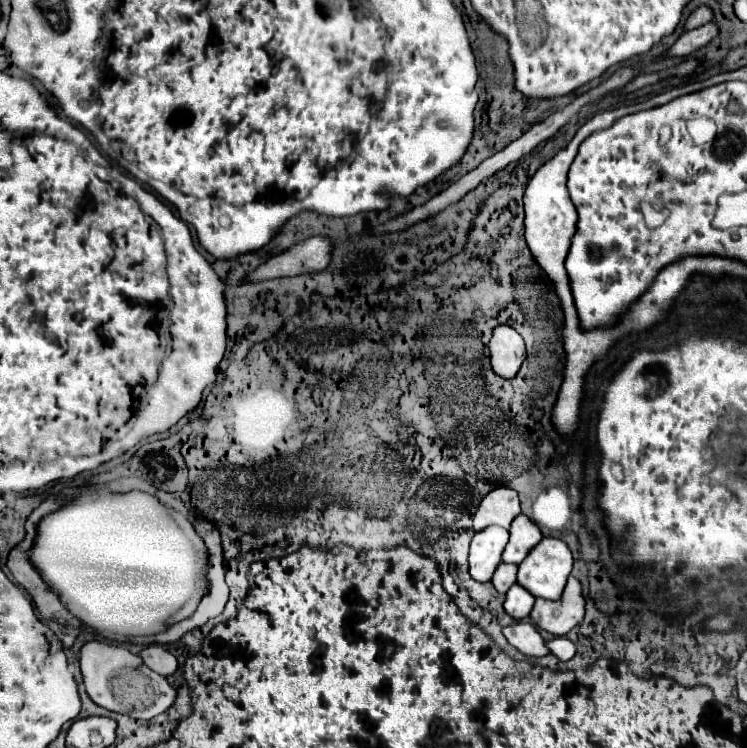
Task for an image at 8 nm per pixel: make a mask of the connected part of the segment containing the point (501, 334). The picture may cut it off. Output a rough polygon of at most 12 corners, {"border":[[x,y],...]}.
{"border":[[497,326],[489,340],[491,368],[515,378],[523,360],[523,338]]}

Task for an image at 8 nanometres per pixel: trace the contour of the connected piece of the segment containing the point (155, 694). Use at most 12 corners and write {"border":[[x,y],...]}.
{"border":[[125,646],[81,648],[89,698],[139,720],[163,714],[175,688]]}

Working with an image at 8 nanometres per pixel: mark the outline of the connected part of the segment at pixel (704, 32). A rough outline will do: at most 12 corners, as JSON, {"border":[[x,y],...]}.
{"border":[[713,22],[681,34],[665,56],[683,58],[719,34]]}

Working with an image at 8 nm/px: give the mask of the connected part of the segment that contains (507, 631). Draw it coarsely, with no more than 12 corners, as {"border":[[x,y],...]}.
{"border":[[531,622],[503,628],[511,646],[527,656],[547,656],[547,646]]}

